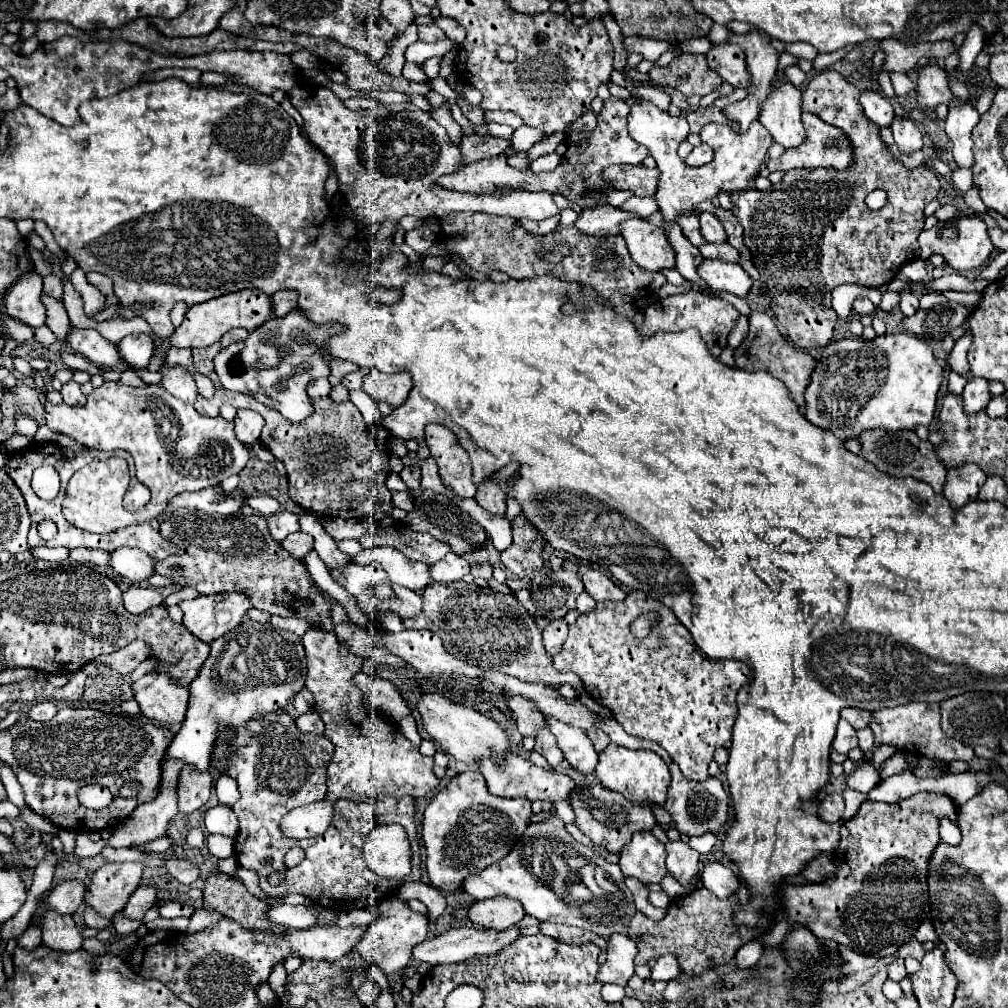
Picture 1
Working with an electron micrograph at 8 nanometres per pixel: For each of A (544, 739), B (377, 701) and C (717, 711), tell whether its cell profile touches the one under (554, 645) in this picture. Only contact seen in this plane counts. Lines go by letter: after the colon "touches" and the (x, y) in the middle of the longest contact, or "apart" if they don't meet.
A: apart
B: apart
C: touches (563, 642)

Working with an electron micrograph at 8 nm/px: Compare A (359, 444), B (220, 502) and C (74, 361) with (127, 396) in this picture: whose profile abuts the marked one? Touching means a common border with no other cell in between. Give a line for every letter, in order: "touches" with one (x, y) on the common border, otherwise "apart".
A: touches (203, 414)
B: touches (195, 490)
C: apart

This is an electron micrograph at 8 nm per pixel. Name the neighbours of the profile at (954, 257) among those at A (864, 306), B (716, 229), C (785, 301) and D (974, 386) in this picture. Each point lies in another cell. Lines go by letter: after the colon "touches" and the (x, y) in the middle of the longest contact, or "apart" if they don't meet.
A: apart
B: apart
C: touches (918, 236)
D: apart

